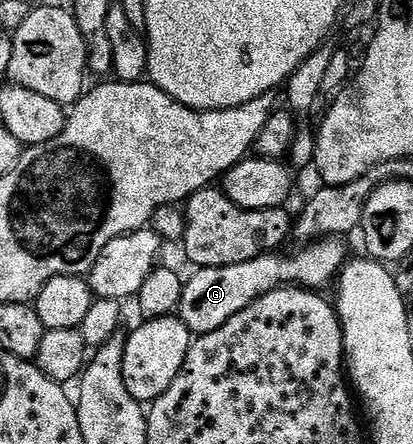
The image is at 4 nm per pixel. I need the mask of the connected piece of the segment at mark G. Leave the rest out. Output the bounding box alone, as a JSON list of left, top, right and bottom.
[178,238,350,336]

